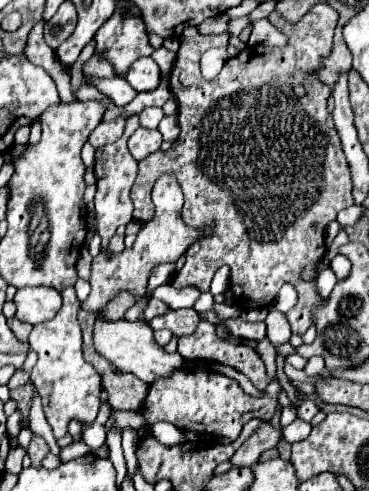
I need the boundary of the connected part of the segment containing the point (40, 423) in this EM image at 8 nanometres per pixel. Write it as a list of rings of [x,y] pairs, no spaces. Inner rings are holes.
[[[33,386],[33,400],[31,400],[31,410],[33,410],[33,420],[29,420],[29,428],[33,430],[33,434],[37,436],[43,436],[43,440],[47,442],[47,446],[51,448],[53,454],[59,454],[59,446],[57,446],[57,440],[53,436],[53,430],[45,418],[45,412],[43,412],[43,406],[41,406],[41,396],[37,392],[37,388]]]

